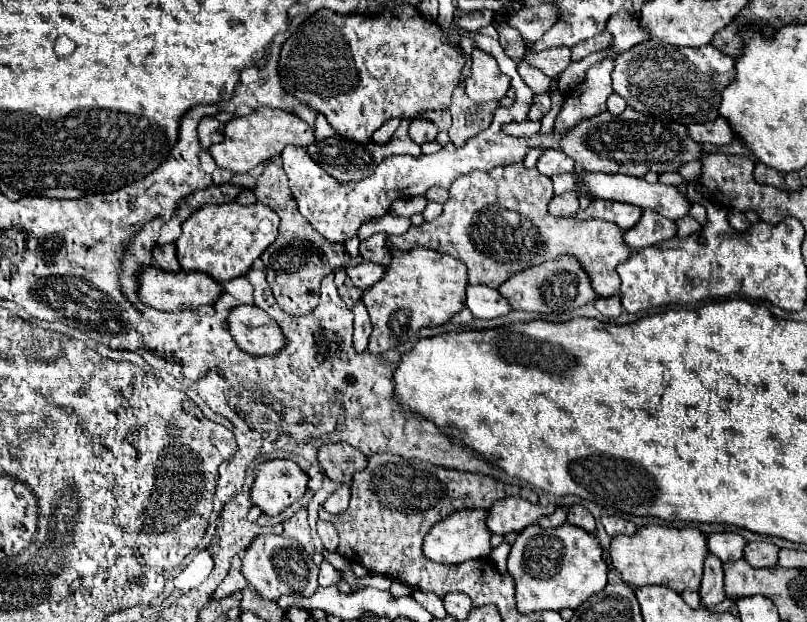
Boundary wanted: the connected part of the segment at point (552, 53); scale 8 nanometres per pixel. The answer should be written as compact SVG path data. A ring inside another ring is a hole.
M553 47L553 49L541 51L541 53L529 53L525 57L527 57L527 61L531 61L531 65L539 67L545 75L549 75L553 79L559 73L563 73L567 69L567 65L571 63L571 49L569 47Z

